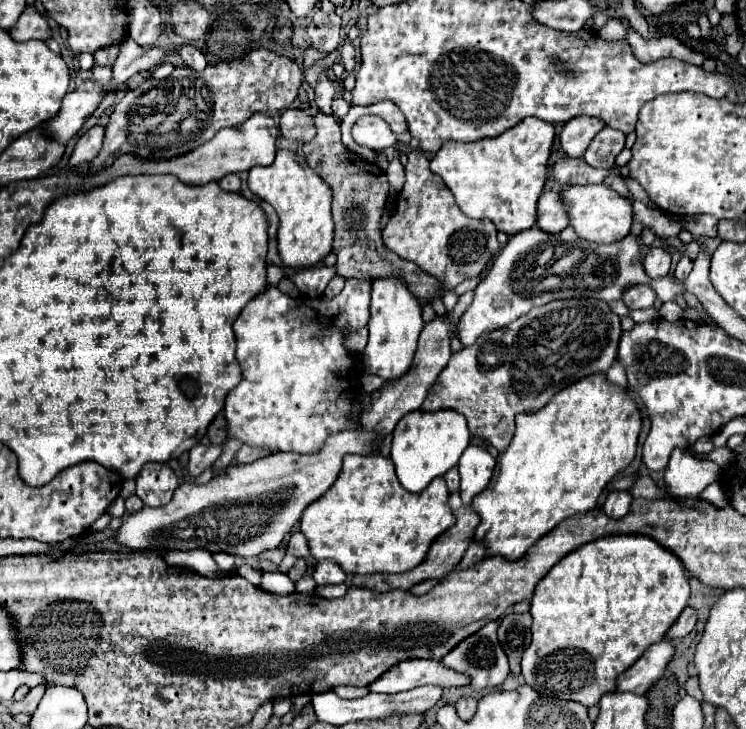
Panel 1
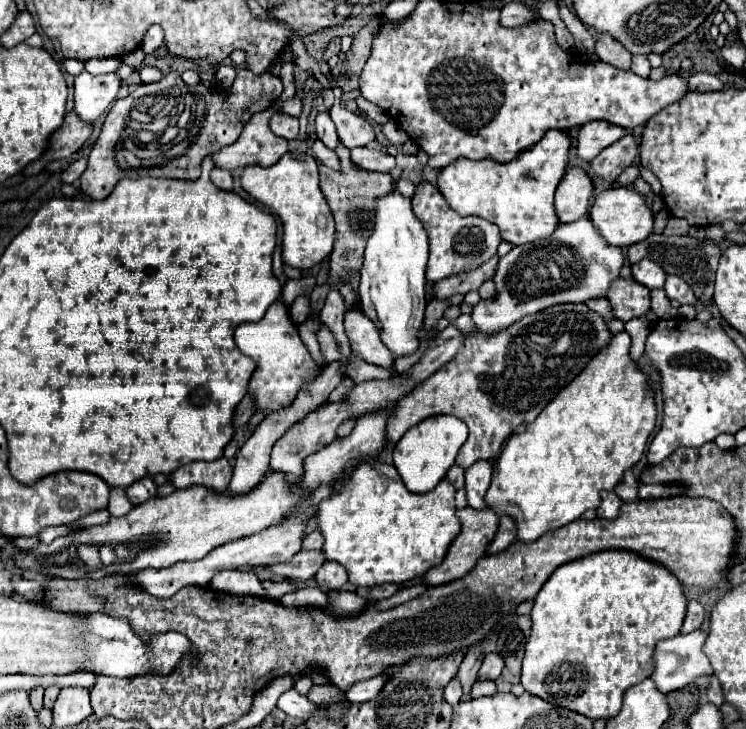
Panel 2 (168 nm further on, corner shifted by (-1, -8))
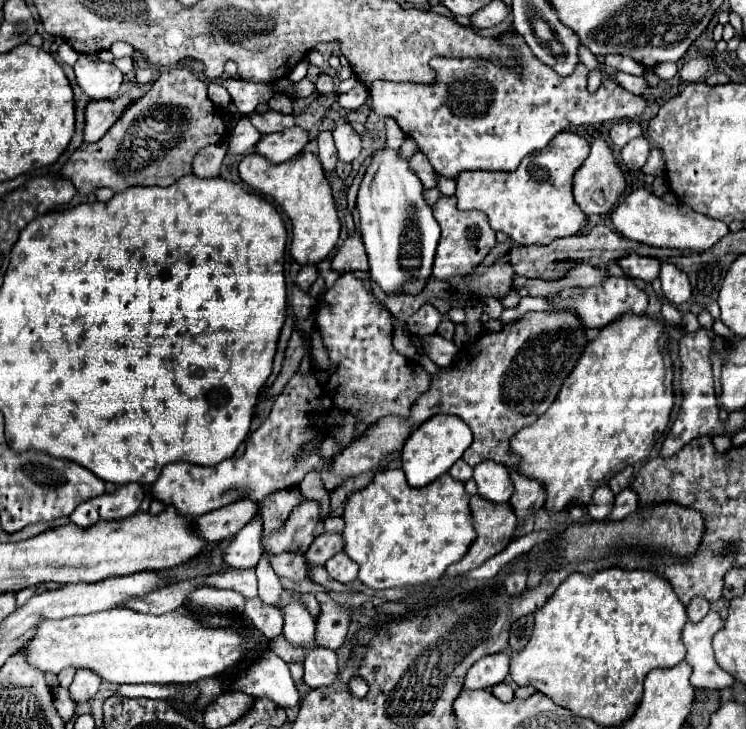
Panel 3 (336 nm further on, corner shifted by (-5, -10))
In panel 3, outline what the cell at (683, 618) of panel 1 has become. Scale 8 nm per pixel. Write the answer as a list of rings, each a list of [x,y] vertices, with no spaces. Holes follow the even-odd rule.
[[[697,596],[697,598],[693,598],[691,602],[689,602],[689,606],[687,606],[687,616],[689,616],[689,620],[691,622],[701,622],[705,616],[707,616],[707,612],[709,612],[709,602],[705,602],[701,596]]]

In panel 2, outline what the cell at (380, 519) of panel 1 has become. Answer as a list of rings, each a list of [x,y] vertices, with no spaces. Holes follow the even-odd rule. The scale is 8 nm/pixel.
[[[379,460],[359,464],[347,478],[347,484],[343,484],[343,488],[319,504],[317,518],[319,528],[325,536],[325,558],[343,564],[349,572],[351,584],[369,588],[381,586],[385,582],[407,584],[413,578],[423,576],[427,570],[443,562],[447,546],[457,538],[461,530],[455,516],[455,488],[447,478],[443,478],[433,490],[425,494],[413,494],[405,488],[397,468]]]

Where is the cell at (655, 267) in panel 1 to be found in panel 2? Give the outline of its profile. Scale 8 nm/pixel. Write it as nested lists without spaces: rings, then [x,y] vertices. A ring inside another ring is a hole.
[[[643,258],[637,264],[631,264],[631,274],[633,274],[633,280],[641,282],[649,290],[651,288],[663,288],[663,284],[665,284],[665,272],[661,270],[661,266],[657,266],[649,258]]]

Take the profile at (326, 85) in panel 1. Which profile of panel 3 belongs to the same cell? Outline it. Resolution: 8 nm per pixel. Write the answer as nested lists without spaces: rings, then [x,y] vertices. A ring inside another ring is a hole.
[[[321,132],[317,136],[317,140],[319,140],[319,160],[321,160],[323,168],[327,172],[331,172],[337,164],[337,150],[335,150],[335,142],[333,142],[333,134]]]

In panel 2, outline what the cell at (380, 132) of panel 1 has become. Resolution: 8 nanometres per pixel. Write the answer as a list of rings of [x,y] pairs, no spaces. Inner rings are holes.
[[[335,102],[331,108],[331,120],[335,122],[341,144],[345,144],[347,148],[373,146],[375,132],[373,132],[373,126],[365,118],[345,110],[341,104]]]

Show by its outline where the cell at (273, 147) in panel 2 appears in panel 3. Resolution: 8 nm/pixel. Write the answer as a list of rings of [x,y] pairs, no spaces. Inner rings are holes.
[[[295,126],[285,132],[261,136],[261,140],[255,144],[255,152],[265,156],[273,164],[281,164],[281,162],[297,156],[303,150],[303,146],[307,144],[307,140],[309,140],[307,132],[299,126]]]

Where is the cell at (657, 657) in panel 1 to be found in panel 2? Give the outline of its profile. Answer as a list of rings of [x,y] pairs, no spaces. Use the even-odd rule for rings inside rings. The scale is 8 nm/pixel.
[[[695,630],[691,634],[677,634],[673,638],[661,640],[655,648],[655,672],[651,674],[651,680],[657,684],[661,692],[673,692],[689,686],[701,676],[713,676],[713,668],[709,664],[709,658],[703,652],[703,644],[707,640],[707,632]]]

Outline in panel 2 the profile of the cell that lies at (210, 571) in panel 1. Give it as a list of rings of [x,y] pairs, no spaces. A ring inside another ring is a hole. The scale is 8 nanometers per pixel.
[[[237,570],[237,572],[219,572],[213,576],[213,580],[209,582],[209,586],[213,590],[219,592],[229,592],[229,594],[253,594],[259,598],[269,598],[267,590],[263,588],[261,580],[245,570]]]

